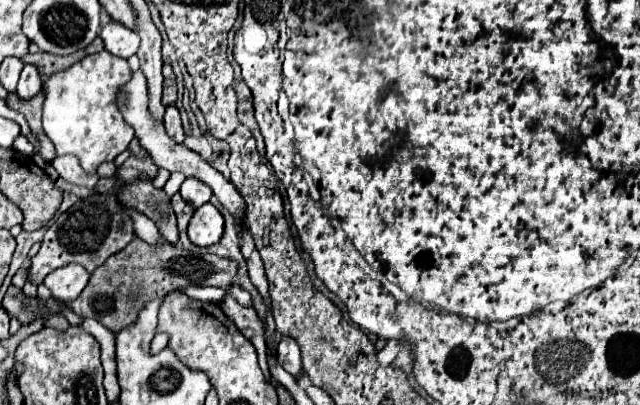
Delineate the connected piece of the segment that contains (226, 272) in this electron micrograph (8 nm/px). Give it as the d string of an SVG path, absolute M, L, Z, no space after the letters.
M134 238L122 252L110 256L102 268L94 270L84 292L68 302L68 306L86 318L94 318L104 324L108 330L118 334L122 328L128 328L138 320L138 312L146 302L166 296L170 290L188 288L188 286L222 286L228 288L234 284L236 262L228 258L218 258L212 254L192 254L178 244L162 240L158 244L148 244L142 238Z

